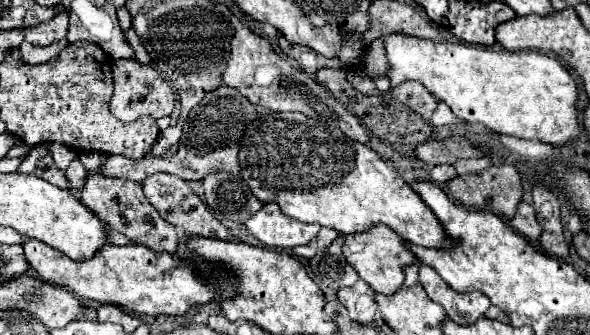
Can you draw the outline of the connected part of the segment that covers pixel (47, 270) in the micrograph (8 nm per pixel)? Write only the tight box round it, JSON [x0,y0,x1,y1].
[22,238,216,316]

